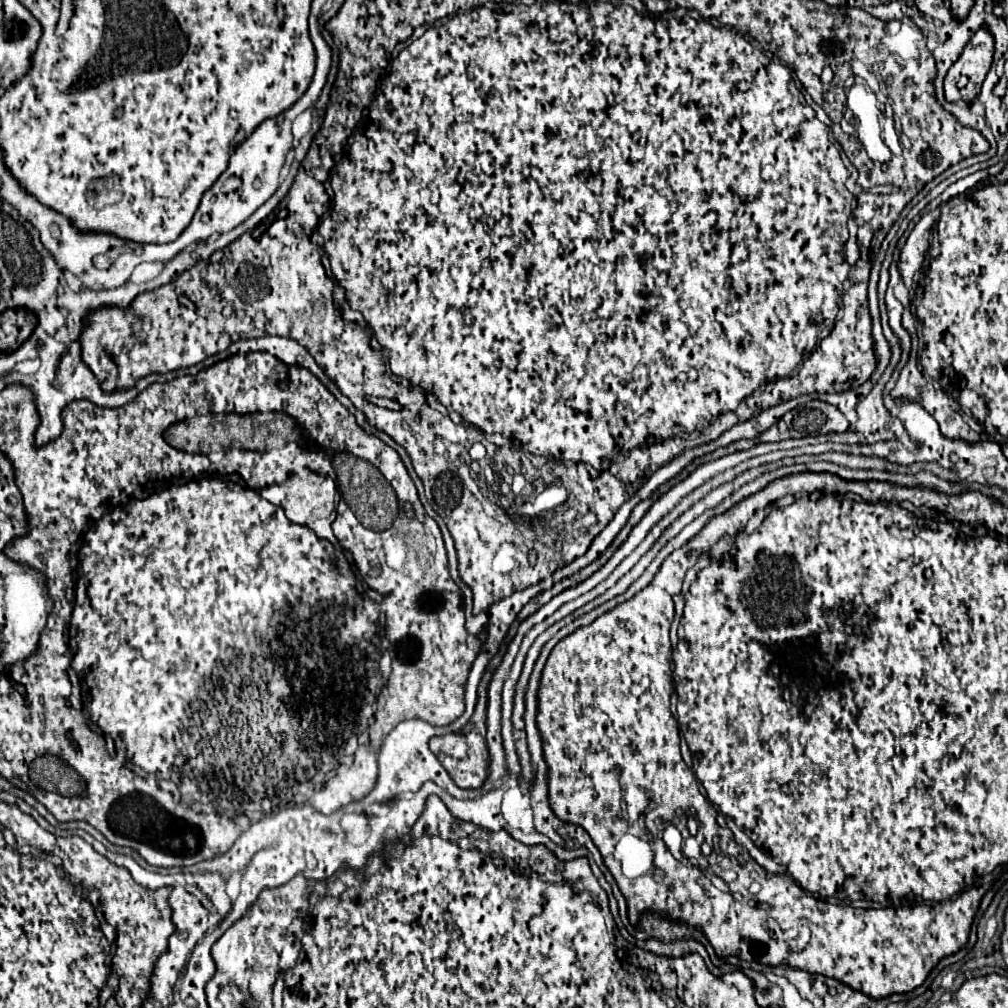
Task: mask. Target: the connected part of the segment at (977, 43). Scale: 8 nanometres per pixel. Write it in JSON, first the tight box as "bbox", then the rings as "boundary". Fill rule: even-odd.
{"bbox":[944,25,994,101],"boundary":[[[982,25],[968,45],[964,47],[958,61],[950,67],[944,79],[944,93],[948,101],[968,101],[978,97],[986,73],[990,71],[994,55],[994,37],[986,25]]]}

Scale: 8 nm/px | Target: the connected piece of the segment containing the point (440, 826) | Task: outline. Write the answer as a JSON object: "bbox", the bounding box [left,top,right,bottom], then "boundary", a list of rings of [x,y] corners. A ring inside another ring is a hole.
{"bbox":[416,795,452,835],"boundary":[[[430,795],[416,825],[424,825],[424,833],[440,835],[440,831],[448,831],[448,827],[452,827],[452,815],[436,795]]]}

